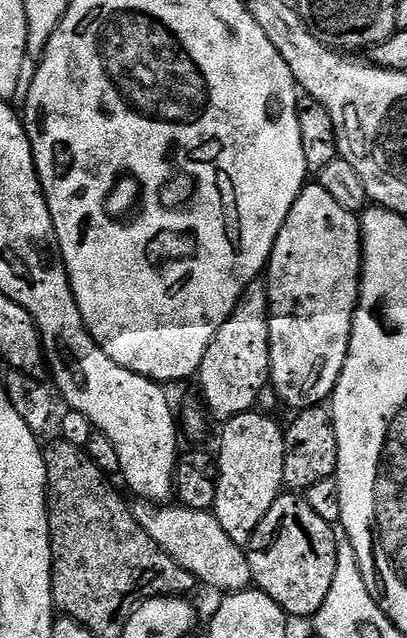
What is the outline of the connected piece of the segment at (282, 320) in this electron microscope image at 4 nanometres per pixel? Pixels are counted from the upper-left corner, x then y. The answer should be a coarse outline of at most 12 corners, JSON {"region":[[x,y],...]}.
{"region":[[302,187],[269,254],[269,383],[322,406],[347,361],[361,227]]}

